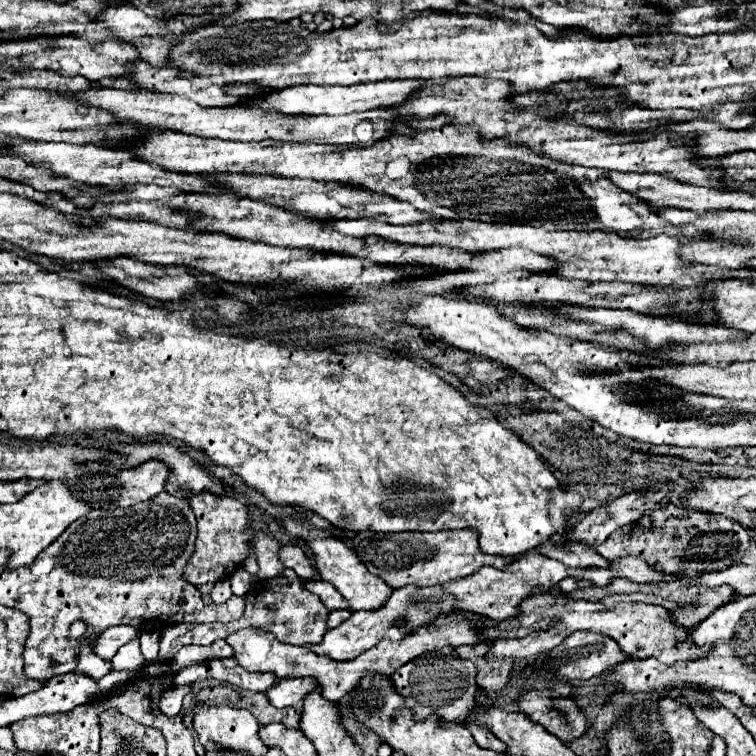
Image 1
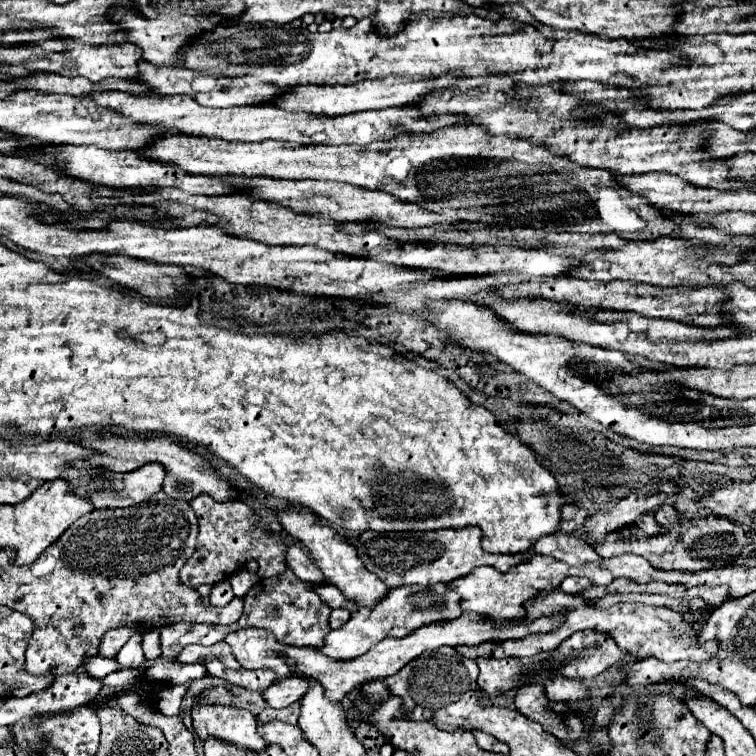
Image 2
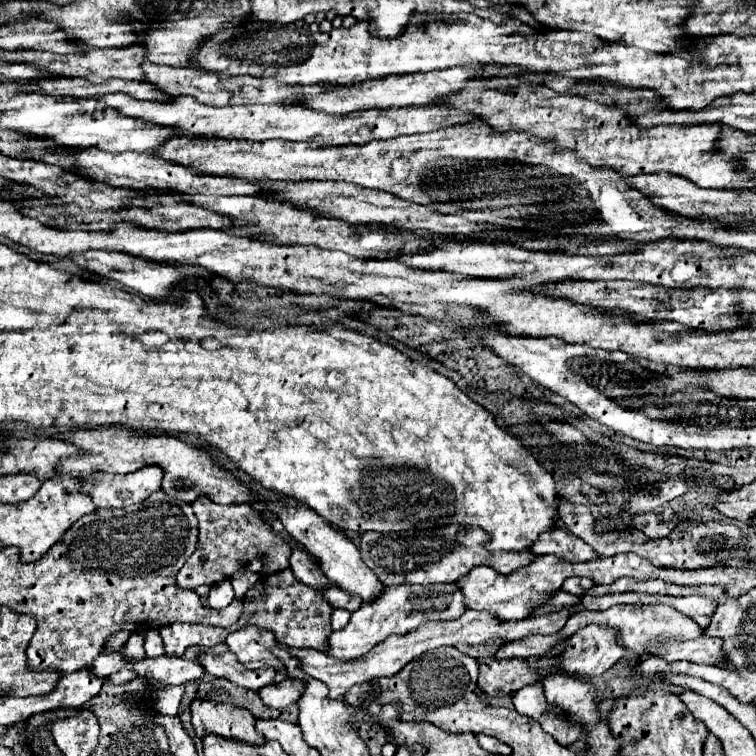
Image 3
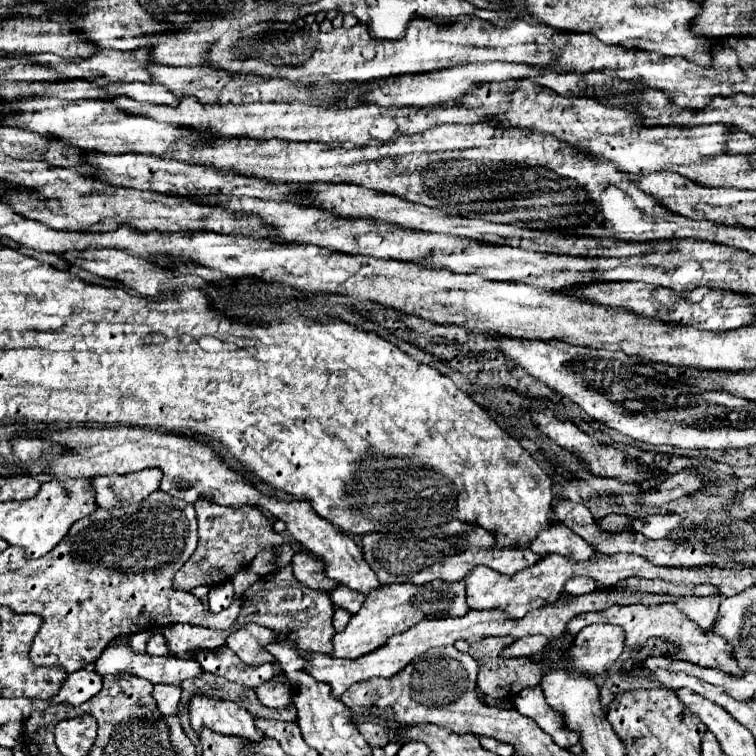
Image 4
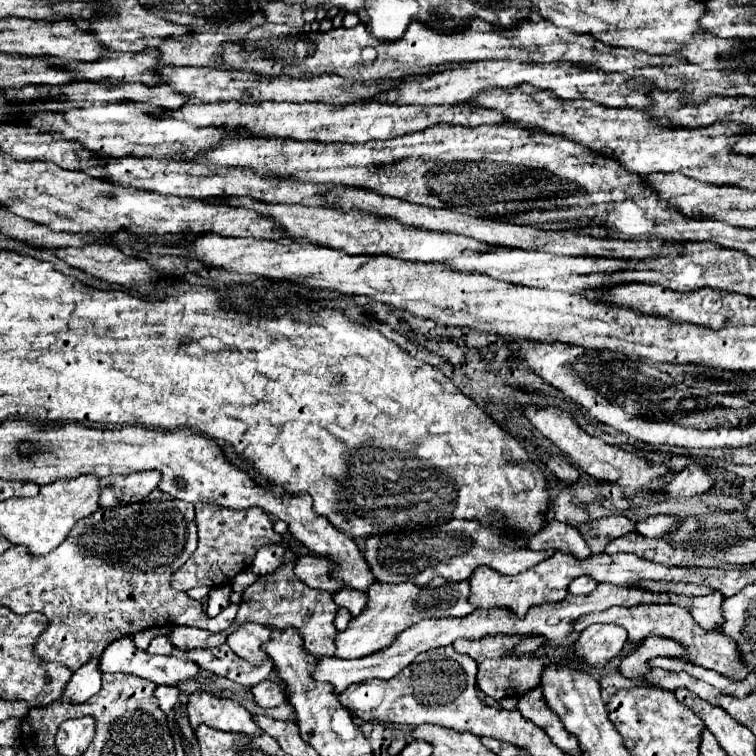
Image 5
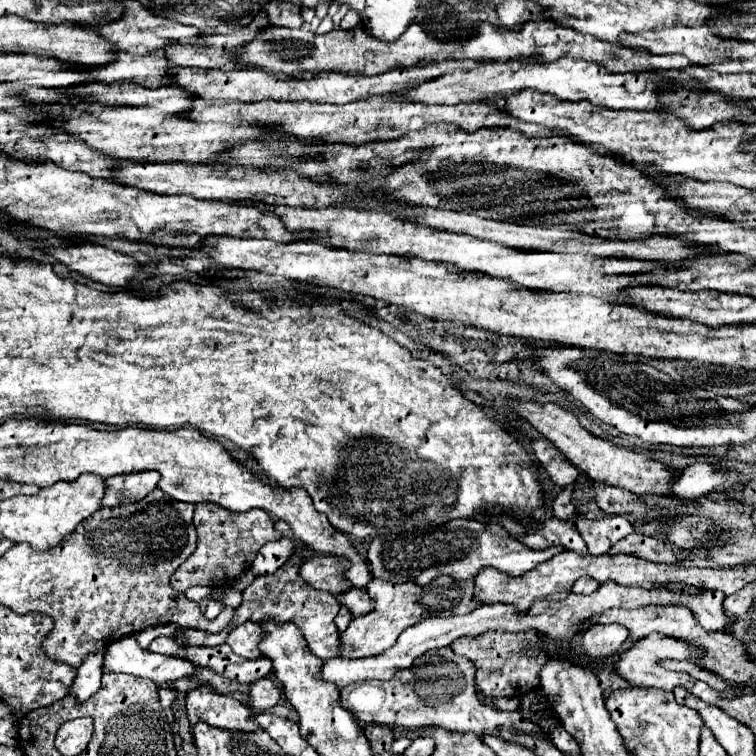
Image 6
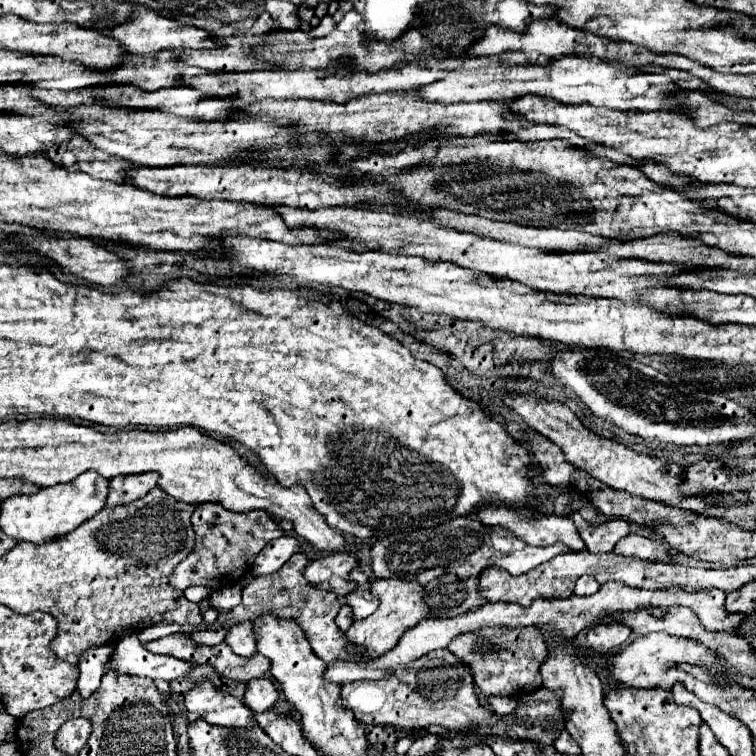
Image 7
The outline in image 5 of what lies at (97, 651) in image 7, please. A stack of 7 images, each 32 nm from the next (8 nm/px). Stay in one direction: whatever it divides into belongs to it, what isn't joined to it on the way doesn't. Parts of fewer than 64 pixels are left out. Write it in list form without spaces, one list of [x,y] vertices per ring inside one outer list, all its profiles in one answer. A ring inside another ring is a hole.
[[[90,660],[88,664],[84,664],[84,668],[76,670],[72,674],[72,678],[68,680],[68,684],[64,686],[62,698],[70,700],[72,704],[82,704],[86,702],[90,696],[94,696],[100,688],[100,670],[98,670],[98,660]]]

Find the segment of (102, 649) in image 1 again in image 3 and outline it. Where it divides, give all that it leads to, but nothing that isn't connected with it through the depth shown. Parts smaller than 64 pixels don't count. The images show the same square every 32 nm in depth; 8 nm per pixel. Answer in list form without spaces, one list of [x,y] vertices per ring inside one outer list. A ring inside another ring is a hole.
[[[124,630],[114,632],[114,634],[104,642],[104,650],[102,650],[102,652],[118,652],[118,650],[128,642],[130,634],[132,634],[132,632],[124,632]]]

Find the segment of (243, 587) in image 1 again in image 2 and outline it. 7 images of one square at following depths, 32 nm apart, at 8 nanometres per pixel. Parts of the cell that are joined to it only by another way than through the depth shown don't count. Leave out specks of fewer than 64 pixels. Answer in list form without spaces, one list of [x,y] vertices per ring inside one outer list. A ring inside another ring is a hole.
[[[244,568],[236,570],[232,576],[230,576],[230,582],[232,582],[232,590],[234,590],[234,596],[244,596],[244,592],[248,592],[248,588],[252,586],[252,574]]]

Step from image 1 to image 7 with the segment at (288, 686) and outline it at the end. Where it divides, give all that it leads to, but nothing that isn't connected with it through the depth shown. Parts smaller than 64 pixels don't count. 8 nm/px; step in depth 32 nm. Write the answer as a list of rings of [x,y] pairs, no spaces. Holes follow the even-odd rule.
[[[256,678],[248,682],[248,690],[244,694],[244,704],[252,710],[252,712],[266,712],[270,710],[276,700],[278,700],[278,690],[272,684],[272,680],[268,678]]]

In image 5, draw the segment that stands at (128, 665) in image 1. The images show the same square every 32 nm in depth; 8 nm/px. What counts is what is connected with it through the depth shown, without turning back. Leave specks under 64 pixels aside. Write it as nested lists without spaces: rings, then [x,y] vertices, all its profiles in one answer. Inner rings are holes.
[[[148,628],[148,630],[144,630],[142,634],[134,634],[134,636],[132,636],[134,646],[136,646],[138,650],[146,650],[148,644],[150,644],[150,640],[152,640],[152,636],[158,636],[158,634],[168,634],[168,628]]]

